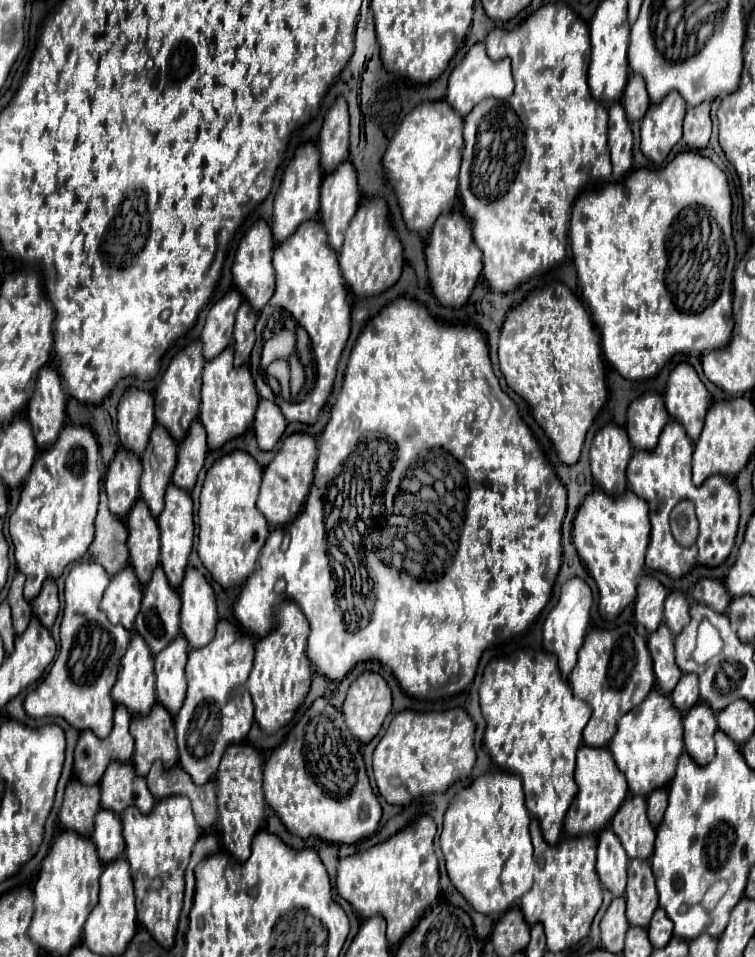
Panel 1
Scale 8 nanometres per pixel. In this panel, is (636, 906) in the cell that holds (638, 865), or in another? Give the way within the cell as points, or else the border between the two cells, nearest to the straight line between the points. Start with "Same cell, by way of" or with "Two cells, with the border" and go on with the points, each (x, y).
Same cell, by way of (636, 881), (630, 893)

